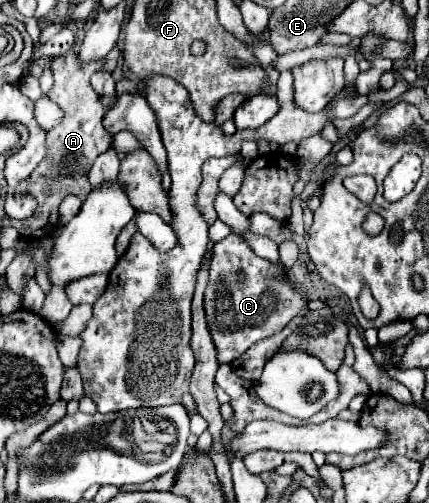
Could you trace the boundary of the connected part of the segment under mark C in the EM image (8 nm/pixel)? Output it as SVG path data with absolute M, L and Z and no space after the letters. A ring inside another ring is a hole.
M229 235L213 245L213 261L209 265L209 283L203 305L219 363L231 363L255 345L255 341L279 333L303 309L303 299L283 277L277 277L281 273L283 271L277 265L255 255L239 235Z

